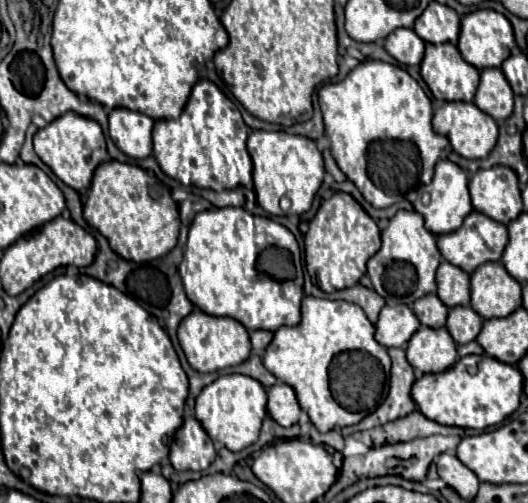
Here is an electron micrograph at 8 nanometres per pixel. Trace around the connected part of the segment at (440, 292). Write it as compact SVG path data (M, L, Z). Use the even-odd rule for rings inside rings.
M443 260L437 268L437 296L447 308L469 306L469 274Z

